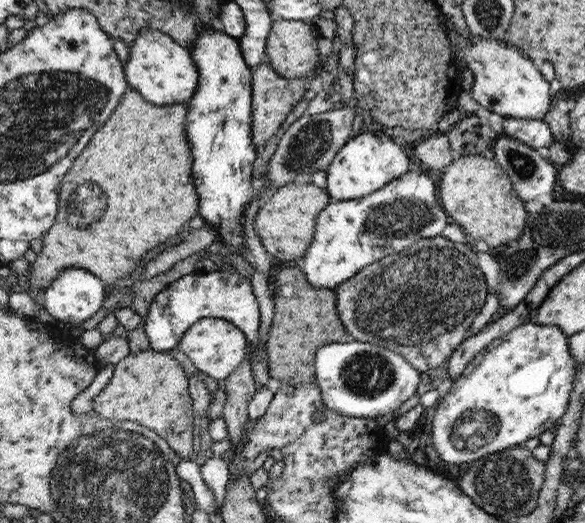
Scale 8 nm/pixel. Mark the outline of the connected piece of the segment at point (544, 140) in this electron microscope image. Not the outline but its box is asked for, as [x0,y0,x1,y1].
[501,116,553,159]

